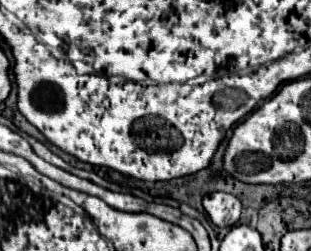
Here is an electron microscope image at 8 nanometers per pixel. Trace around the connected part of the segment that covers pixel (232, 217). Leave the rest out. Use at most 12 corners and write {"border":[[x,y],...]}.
{"border":[[210,193],[202,205],[216,227],[236,225],[242,203]]}

